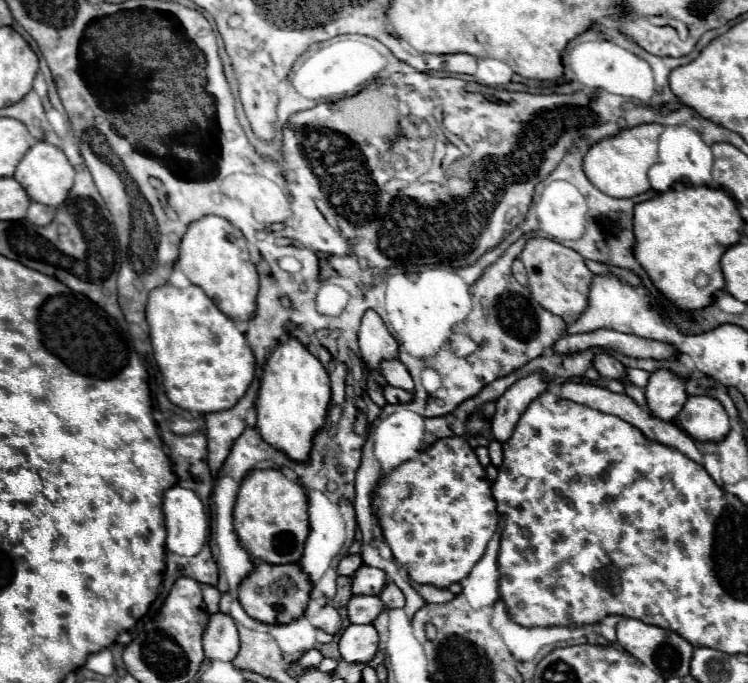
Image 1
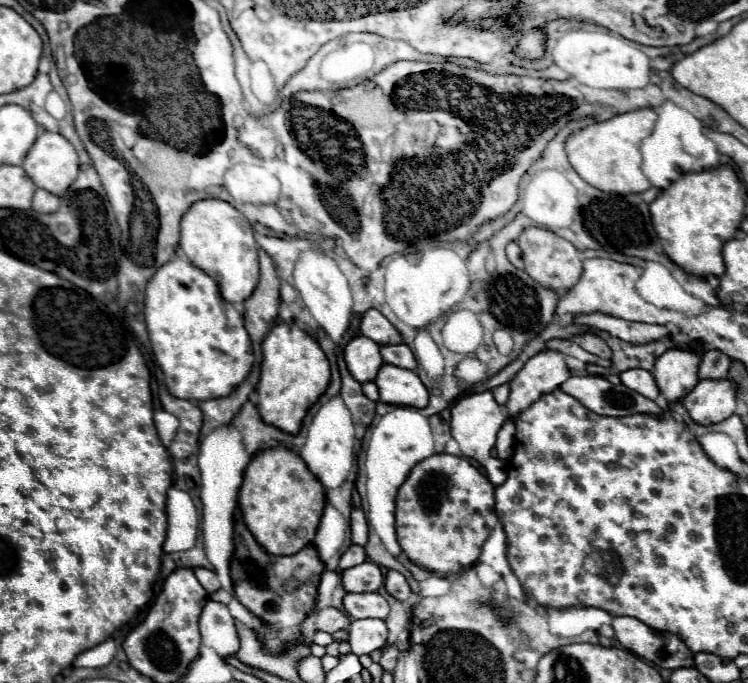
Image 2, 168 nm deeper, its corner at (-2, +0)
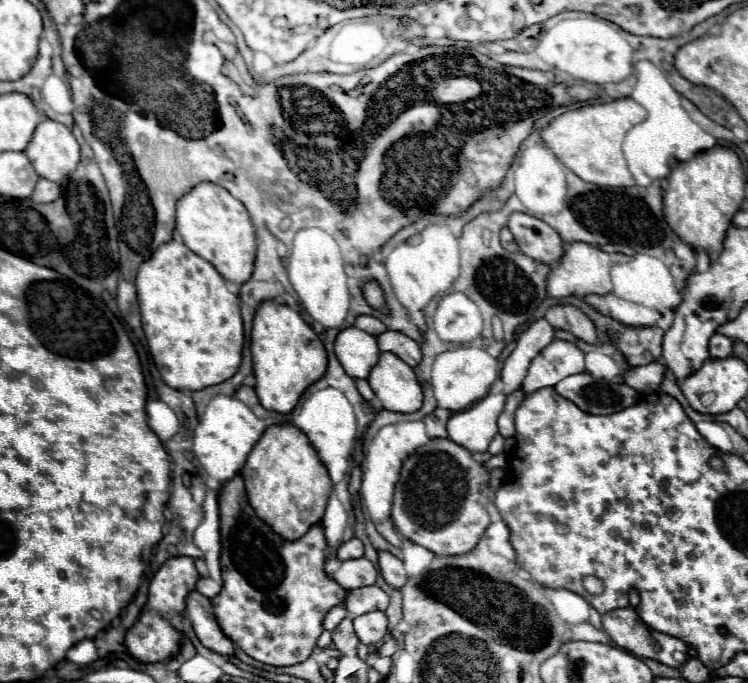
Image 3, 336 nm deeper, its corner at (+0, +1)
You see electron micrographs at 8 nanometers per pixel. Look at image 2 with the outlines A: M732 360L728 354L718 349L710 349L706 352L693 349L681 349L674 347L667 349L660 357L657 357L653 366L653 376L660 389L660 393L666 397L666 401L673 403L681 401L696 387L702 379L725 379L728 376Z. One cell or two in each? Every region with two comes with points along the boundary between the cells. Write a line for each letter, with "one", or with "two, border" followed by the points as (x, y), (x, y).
A: two, border (703, 352), (698, 365), (698, 376), (701, 379)

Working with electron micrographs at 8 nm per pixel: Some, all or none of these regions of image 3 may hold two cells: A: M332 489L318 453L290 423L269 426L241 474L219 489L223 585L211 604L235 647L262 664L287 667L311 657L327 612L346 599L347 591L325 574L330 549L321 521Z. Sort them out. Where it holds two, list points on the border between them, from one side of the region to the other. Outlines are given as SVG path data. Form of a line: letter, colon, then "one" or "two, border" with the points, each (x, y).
A: two, border (241, 474), (249, 505), (282, 538), (293, 541), (300, 537), (314, 523), (320, 523)

